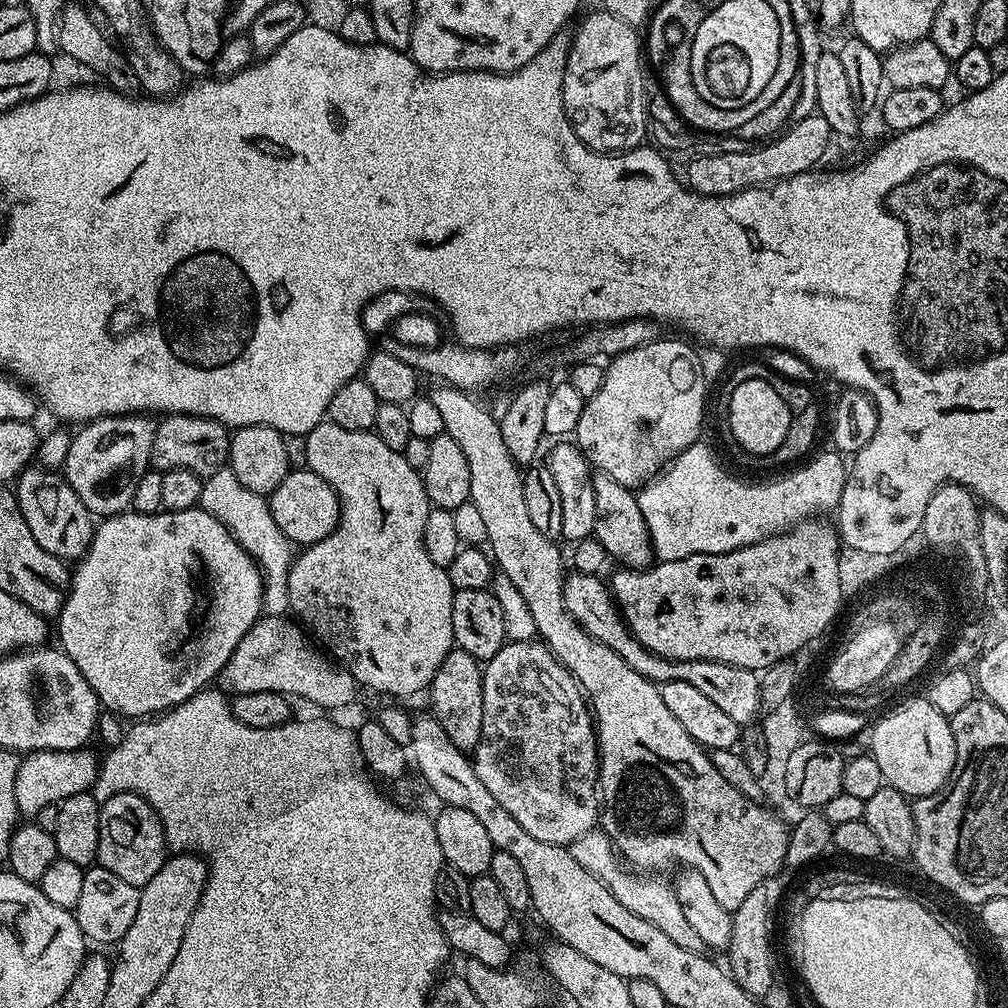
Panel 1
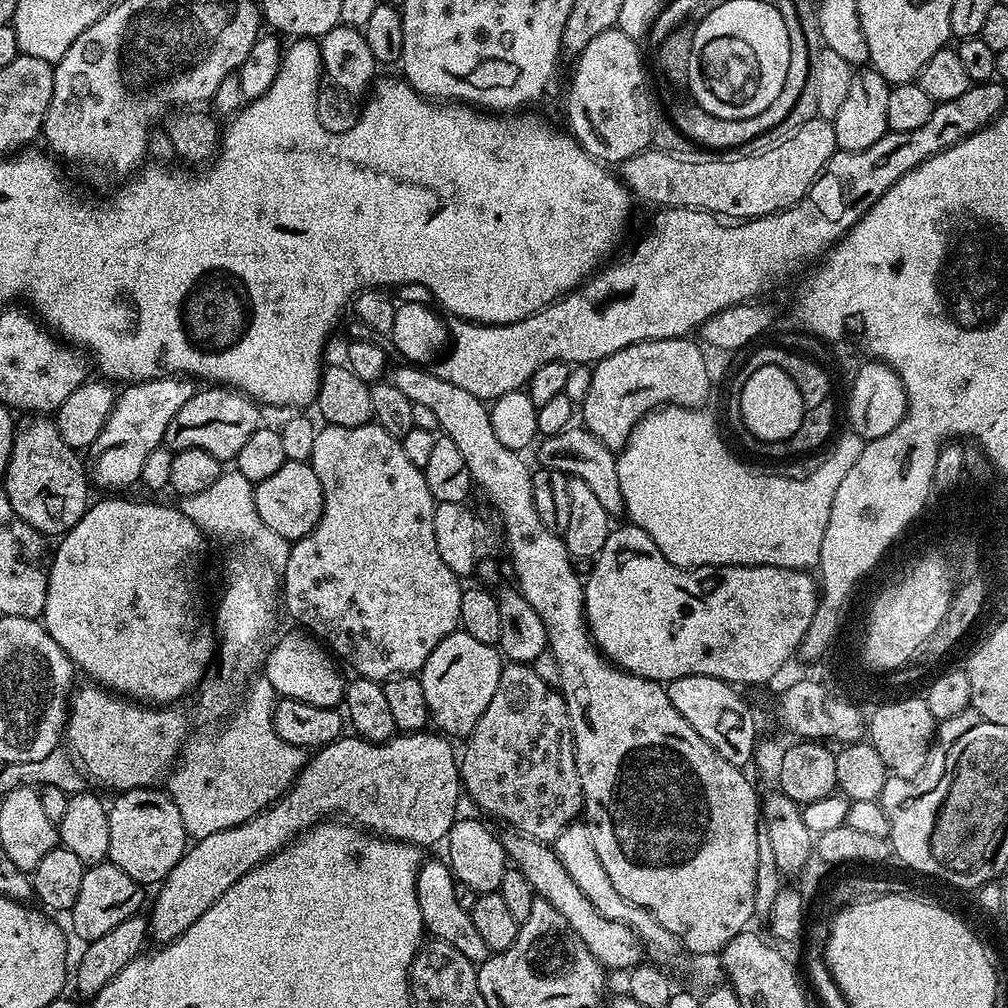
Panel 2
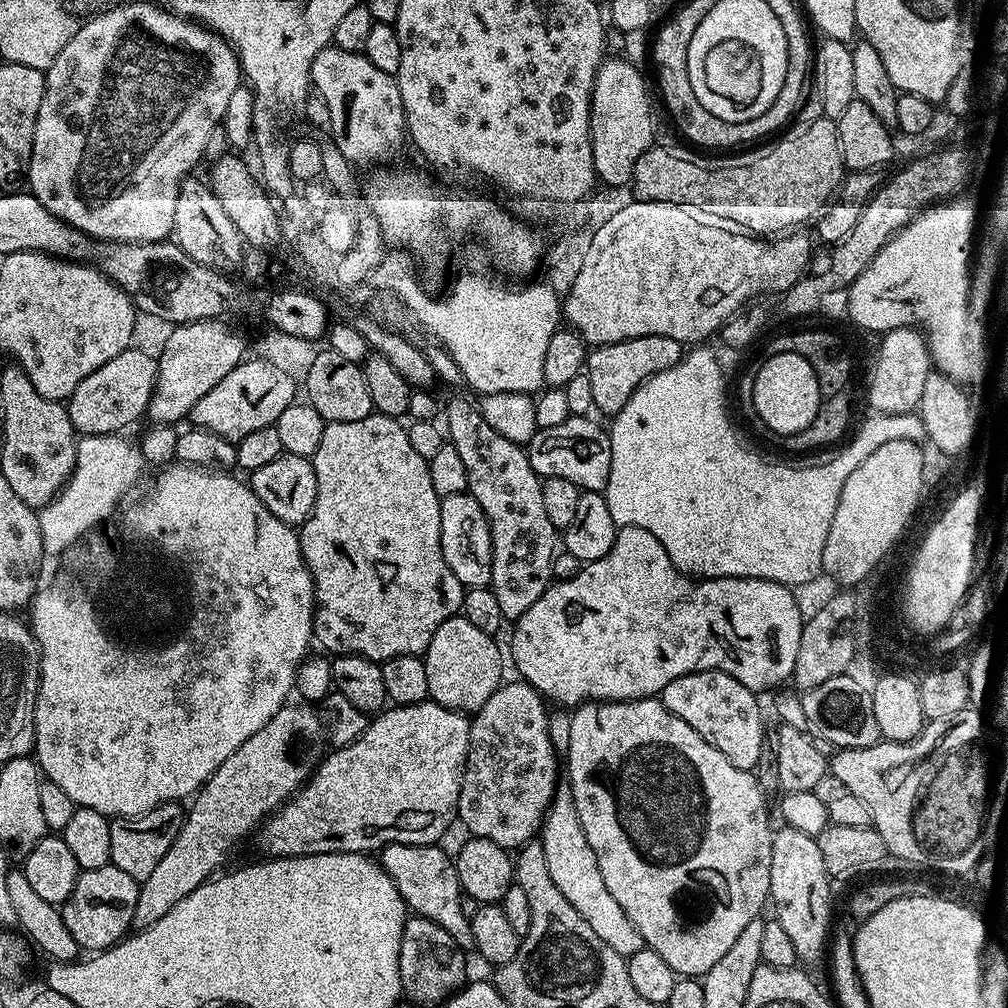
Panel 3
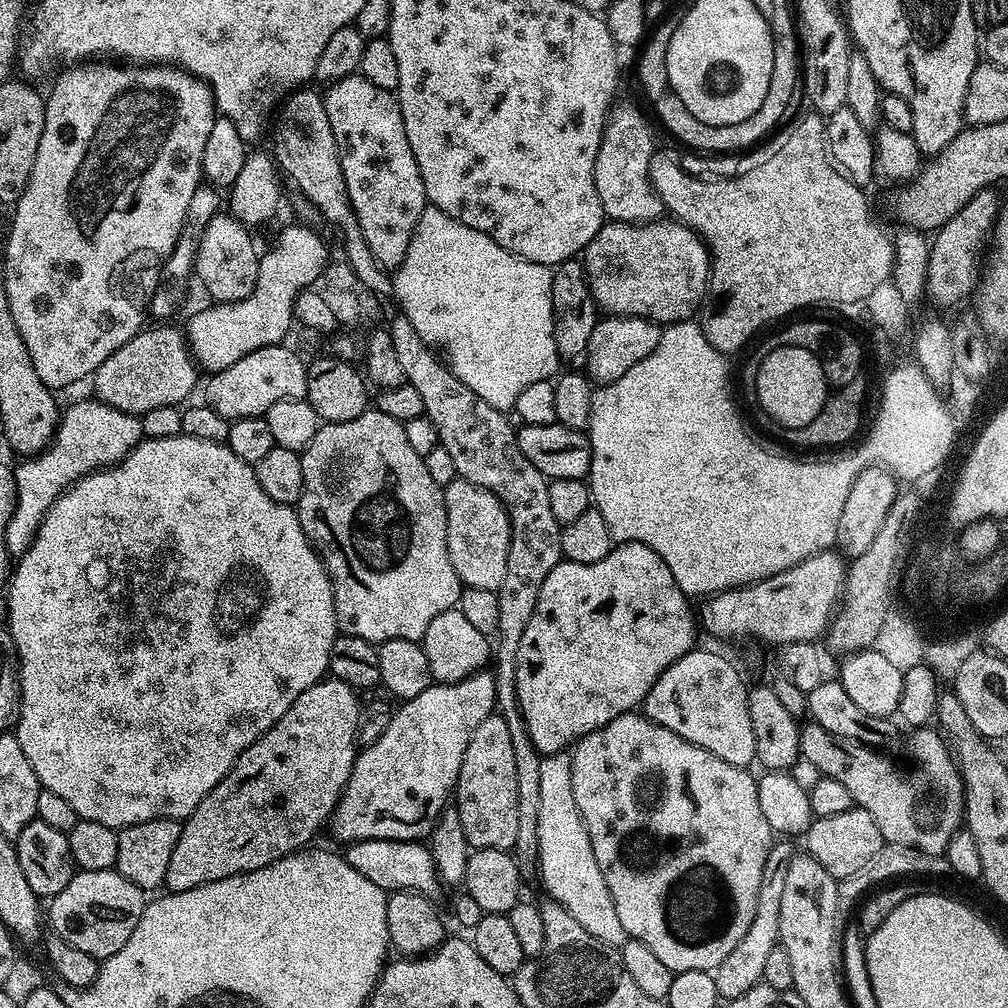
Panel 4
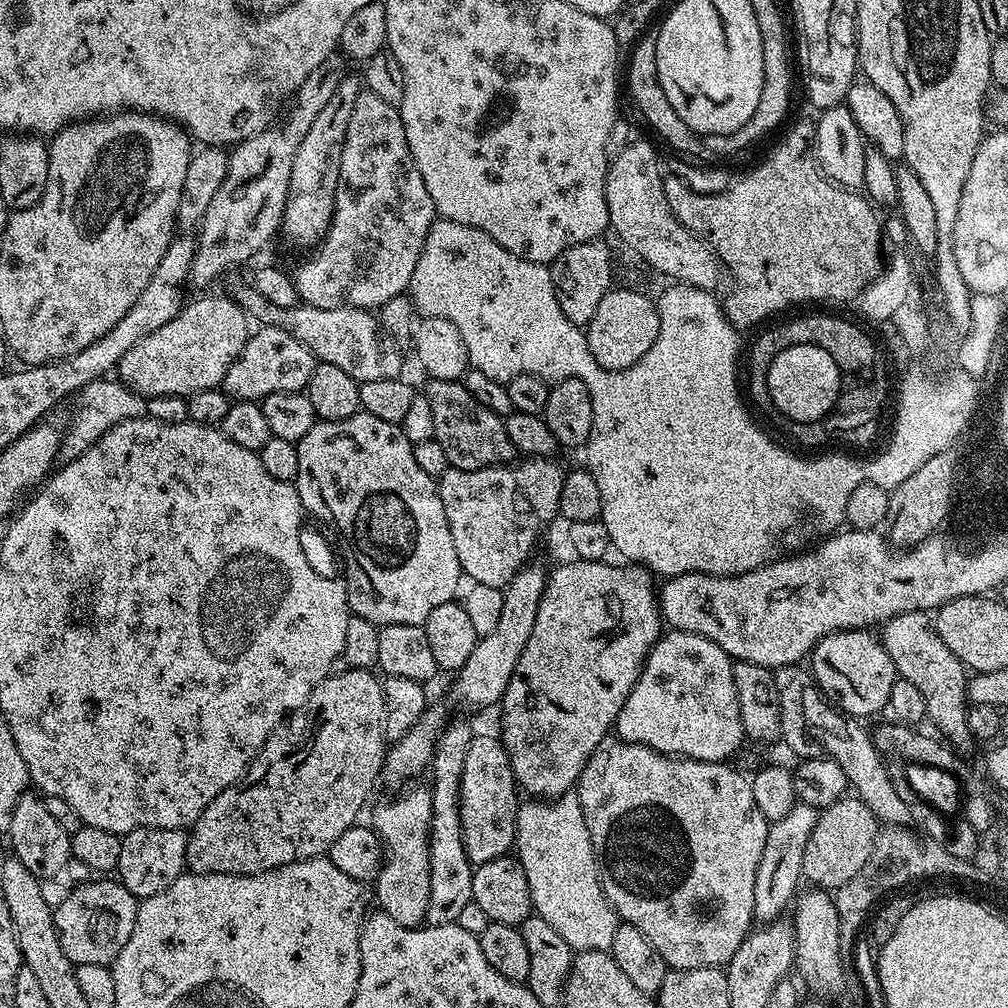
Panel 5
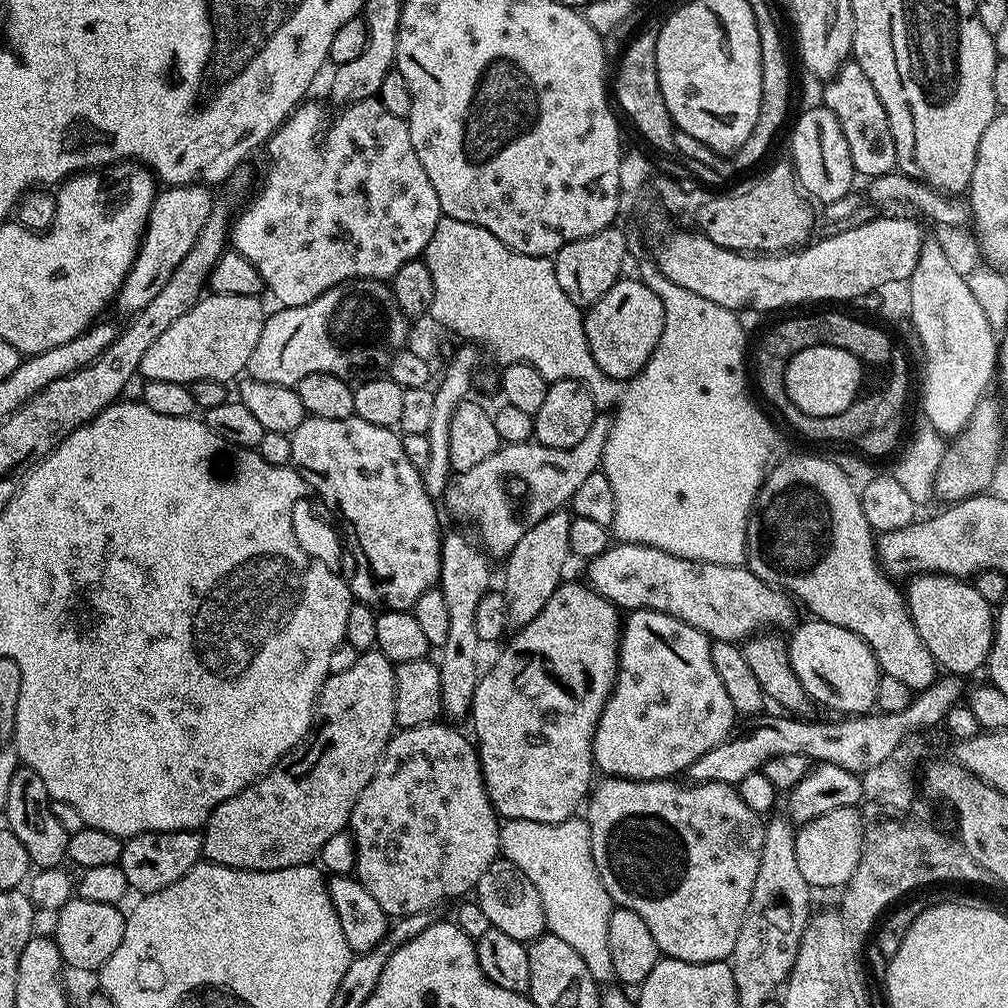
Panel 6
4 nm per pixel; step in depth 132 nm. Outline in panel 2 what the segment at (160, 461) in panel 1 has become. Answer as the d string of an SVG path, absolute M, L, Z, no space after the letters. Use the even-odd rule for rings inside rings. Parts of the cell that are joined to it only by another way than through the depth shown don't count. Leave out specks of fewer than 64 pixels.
M208 386L205 392L193 391L190 402L170 418L170 426L166 426L163 447L173 452L190 450L206 450L214 454L221 462L235 461L238 450L246 443L246 438L254 434L254 430L261 427L261 405L245 396L242 392L227 386Z

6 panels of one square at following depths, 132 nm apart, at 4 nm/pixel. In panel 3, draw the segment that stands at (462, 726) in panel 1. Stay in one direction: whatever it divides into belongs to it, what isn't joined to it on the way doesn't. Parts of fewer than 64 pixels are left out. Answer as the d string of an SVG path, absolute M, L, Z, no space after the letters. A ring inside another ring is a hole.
M462 614L442 622L442 626L434 630L434 638L430 638L430 646L422 654L426 666L428 699L465 714L474 714L486 706L490 694L494 694L494 690L498 690L505 679L506 656L500 653L496 642Z

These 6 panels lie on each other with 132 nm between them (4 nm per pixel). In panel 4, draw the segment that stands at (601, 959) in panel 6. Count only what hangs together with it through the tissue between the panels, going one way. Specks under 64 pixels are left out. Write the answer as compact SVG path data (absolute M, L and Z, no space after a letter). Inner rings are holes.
M568 750L540 758L536 859L543 895L570 910L571 916L586 929L586 934L594 934L598 942L606 942L615 949L629 939L618 918L618 910L614 910L614 898L610 898L606 878L602 878L602 870L598 870L590 834L586 834L582 814L578 814L578 802L574 802L572 754Z

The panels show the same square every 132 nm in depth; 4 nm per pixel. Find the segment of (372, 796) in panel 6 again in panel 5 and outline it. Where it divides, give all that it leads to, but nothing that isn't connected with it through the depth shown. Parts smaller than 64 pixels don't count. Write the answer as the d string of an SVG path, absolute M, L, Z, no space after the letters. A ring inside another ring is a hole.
M473 735L466 750L466 766L462 770L460 817L466 854L474 866L509 855L516 843L518 785L512 773L508 751L495 735L492 736ZM418 782L401 787L397 796L373 803L370 827L386 849L386 859L380 866L374 887L374 900L379 911L407 928L424 924L426 902L430 902L430 858L428 857L429 789Z

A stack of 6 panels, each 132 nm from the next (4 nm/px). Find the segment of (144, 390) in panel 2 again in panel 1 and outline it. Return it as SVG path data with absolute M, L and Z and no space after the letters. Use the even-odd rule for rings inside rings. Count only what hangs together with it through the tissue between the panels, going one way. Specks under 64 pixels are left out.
M148 414L103 416L101 420L88 421L73 435L62 475L66 482L70 482L70 486L74 486L74 494L82 498L82 506L86 506L93 517L119 516L131 505L138 478L142 478L142 474L150 470L150 450L154 446L156 425L157 421Z

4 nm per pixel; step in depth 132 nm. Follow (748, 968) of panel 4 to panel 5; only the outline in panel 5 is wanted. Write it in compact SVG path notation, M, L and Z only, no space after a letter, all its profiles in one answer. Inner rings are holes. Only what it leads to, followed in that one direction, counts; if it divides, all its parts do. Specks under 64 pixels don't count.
M797 802L790 814L786 814L786 818L778 818L769 823L766 847L762 849L762 862L758 862L758 874L754 878L754 917L757 921L779 920L787 913L784 912L787 908L789 911L793 907L804 875L802 858L806 855L806 842L819 817L817 809Z

